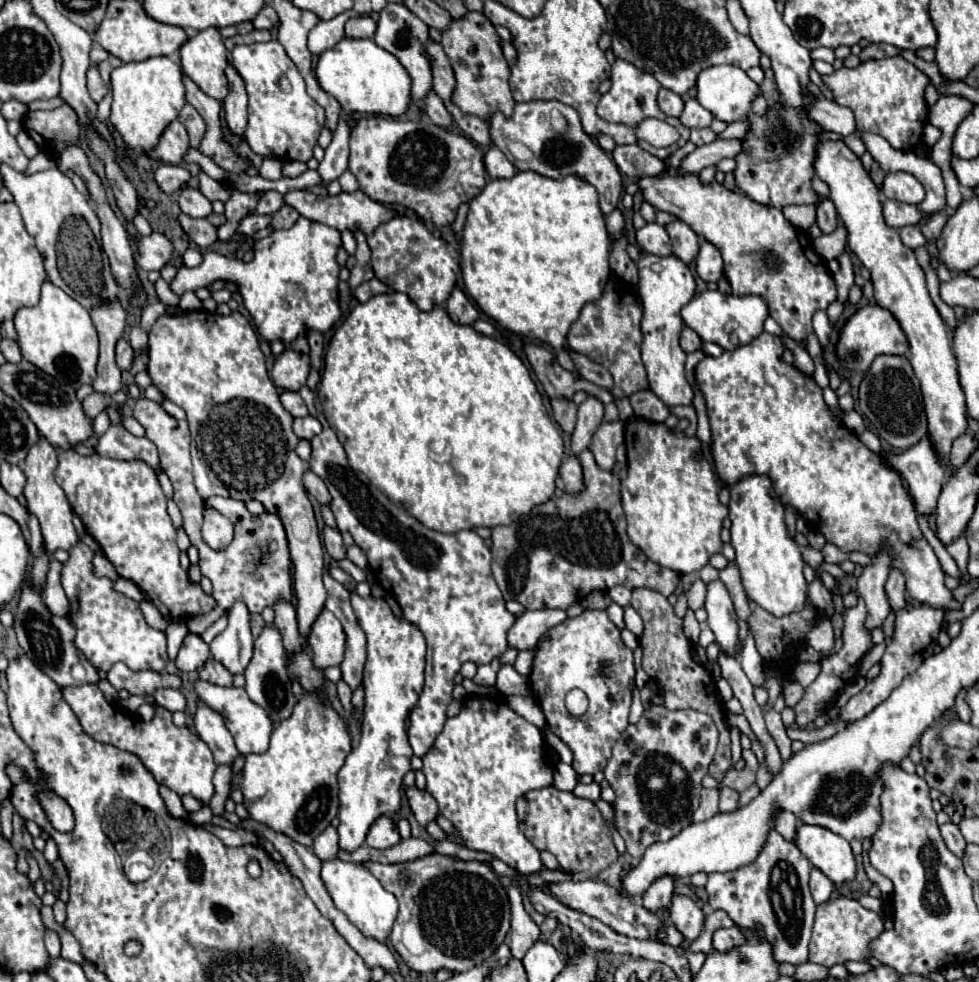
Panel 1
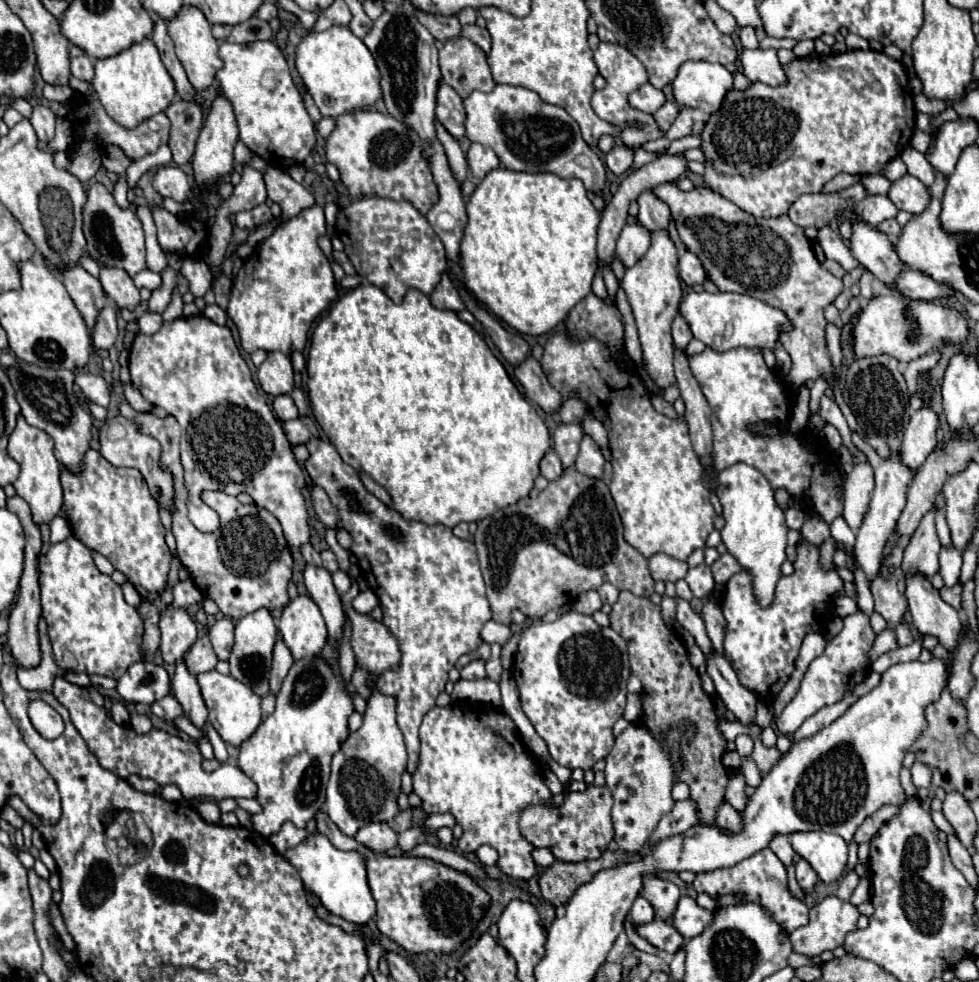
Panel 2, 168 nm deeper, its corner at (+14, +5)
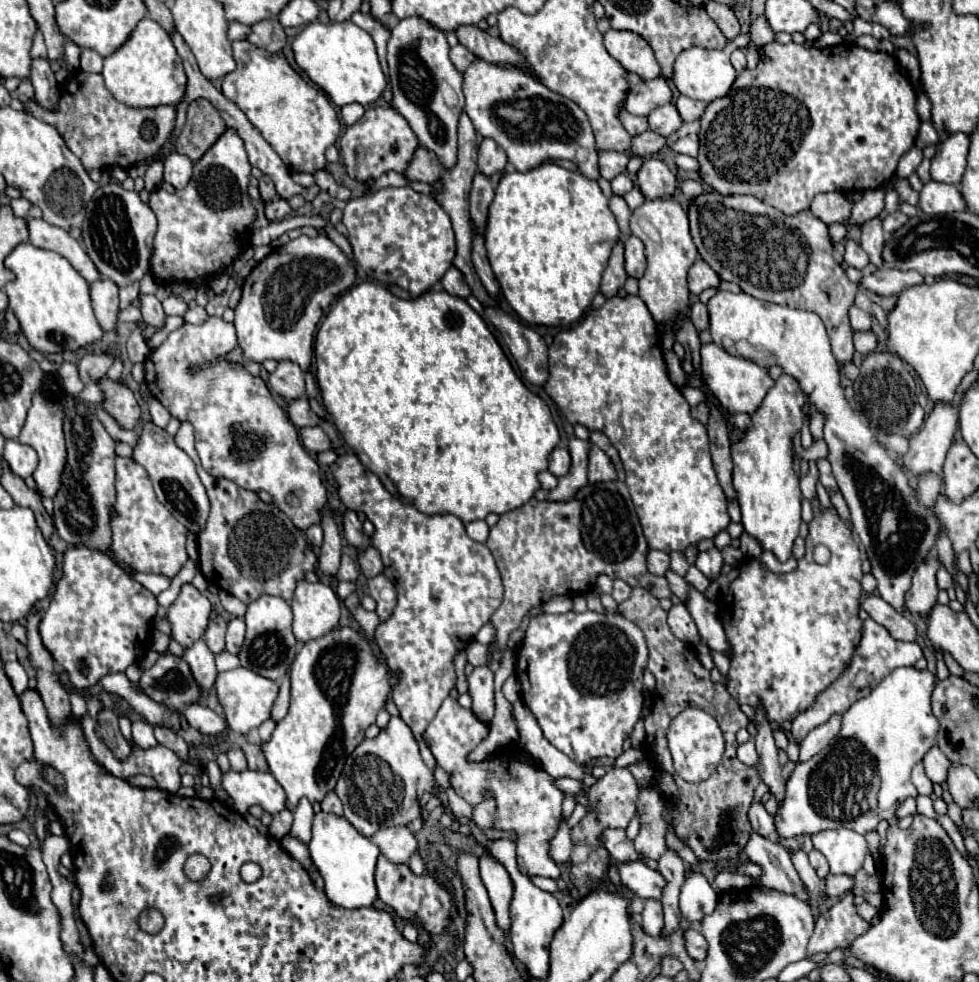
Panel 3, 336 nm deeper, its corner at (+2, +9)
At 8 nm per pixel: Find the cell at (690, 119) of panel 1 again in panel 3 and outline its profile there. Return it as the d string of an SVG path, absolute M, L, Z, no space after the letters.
M664 104L654 108L648 114L648 128L660 136L670 136L672 132L676 132L680 128L682 120L680 114L676 112L674 104Z

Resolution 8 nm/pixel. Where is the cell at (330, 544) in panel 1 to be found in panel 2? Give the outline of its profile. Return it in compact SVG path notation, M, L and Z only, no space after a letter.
M326 548L326 550L320 552L320 556L322 556L322 562L324 562L324 568L326 568L330 574L334 574L334 572L338 570L338 562L336 562L334 552L332 552L330 548Z

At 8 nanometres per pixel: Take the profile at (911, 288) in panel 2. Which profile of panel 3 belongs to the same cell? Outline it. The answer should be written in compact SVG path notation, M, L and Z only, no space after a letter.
M878 268L878 272L870 274L870 276L862 276L858 286L878 294L878 296L898 296L904 288L922 284L924 276L920 276L914 270L894 270L894 268Z

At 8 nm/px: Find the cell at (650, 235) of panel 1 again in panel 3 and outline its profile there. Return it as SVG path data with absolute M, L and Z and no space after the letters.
M630 236L624 242L624 258L626 258L626 274L632 278L642 278L646 270L646 256L644 256L644 244L640 238Z

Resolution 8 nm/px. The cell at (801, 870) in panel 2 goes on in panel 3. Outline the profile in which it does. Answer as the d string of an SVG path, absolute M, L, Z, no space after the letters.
M810 850L810 852L808 852L808 858L810 858L812 868L818 872L818 876L820 876L820 878L826 878L826 876L828 876L828 862L826 862L824 854L818 852L818 850Z

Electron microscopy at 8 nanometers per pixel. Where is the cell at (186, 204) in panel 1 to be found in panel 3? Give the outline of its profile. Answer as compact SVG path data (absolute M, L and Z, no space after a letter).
M170 152L164 158L164 182L172 184L176 190L184 188L192 178L192 160L180 152Z

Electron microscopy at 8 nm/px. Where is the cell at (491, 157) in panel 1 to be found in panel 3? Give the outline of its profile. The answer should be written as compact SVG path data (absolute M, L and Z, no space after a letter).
M484 138L478 148L478 170L484 176L492 176L494 172L502 172L506 164L508 164L506 152L492 138Z

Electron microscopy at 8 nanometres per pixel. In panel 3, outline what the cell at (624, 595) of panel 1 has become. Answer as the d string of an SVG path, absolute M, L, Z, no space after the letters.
M614 580L614 588L612 588L612 598L620 604L624 602L628 596L630 596L630 586L624 582L624 580Z

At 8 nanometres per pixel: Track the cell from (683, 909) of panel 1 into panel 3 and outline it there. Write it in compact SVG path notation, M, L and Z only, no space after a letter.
M614 862L618 876L630 892L638 894L640 898L654 898L660 900L662 888L664 888L664 878L660 876L658 870L650 870L646 864L640 862Z

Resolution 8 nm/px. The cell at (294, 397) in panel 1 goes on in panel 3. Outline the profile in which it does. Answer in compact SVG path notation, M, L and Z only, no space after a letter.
M300 398L300 400L290 402L288 416L290 416L290 420L294 422L294 426L296 426L296 428L318 426L318 416L312 412L312 408L310 408L310 404L308 404L308 400L306 400L306 398Z

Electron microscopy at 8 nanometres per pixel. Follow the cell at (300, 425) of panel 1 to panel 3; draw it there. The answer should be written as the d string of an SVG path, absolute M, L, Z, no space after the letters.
M316 426L316 428L302 428L302 430L300 430L300 440L302 440L304 448L306 448L308 452L312 452L312 454L330 450L330 440L328 440L328 436L322 432L320 426Z

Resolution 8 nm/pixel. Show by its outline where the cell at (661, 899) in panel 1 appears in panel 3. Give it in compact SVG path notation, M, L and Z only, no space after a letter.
M646 900L644 912L642 912L642 930L648 936L660 936L664 926L664 914L662 904L658 900Z

